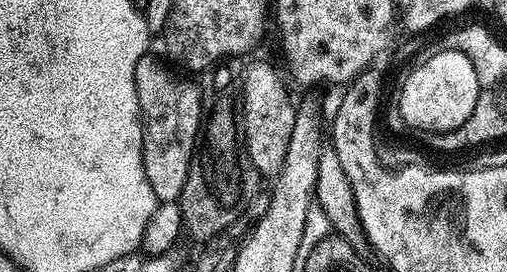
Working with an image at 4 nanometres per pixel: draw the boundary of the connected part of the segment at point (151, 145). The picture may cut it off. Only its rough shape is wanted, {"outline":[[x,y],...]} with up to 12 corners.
{"outline":[[152,54],[136,63],[142,162],[157,201],[179,201],[200,89]]}

